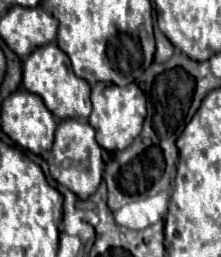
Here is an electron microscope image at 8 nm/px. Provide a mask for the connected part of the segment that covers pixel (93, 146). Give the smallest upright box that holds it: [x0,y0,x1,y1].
[49,119,103,199]

